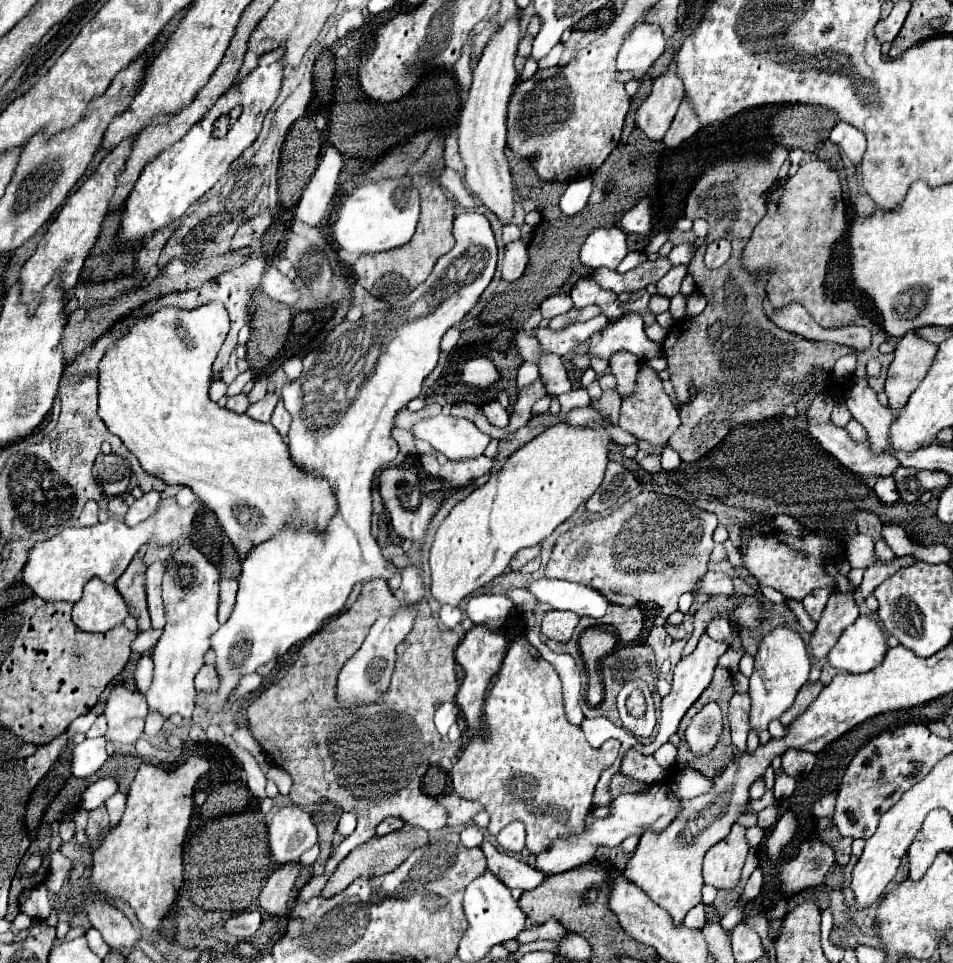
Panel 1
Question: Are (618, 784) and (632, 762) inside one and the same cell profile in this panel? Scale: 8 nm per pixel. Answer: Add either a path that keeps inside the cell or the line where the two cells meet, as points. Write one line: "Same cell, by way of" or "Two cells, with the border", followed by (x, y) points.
Two cells, with the border (619, 773), (621, 775), (624, 775), (625, 777), (628, 777), (629, 779), (649, 785)

